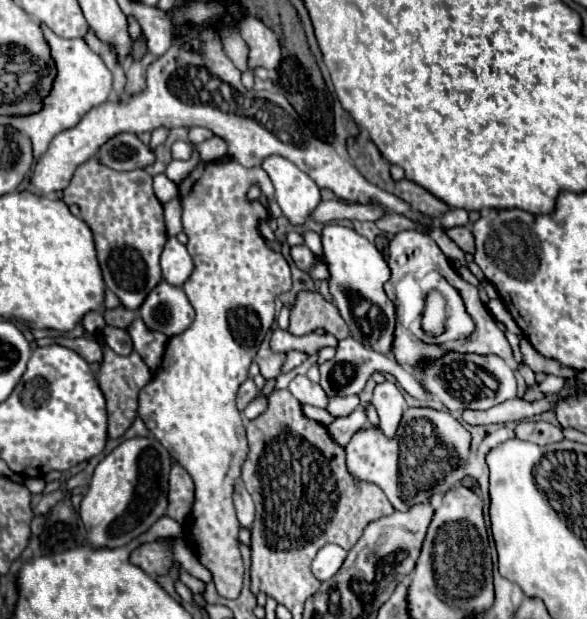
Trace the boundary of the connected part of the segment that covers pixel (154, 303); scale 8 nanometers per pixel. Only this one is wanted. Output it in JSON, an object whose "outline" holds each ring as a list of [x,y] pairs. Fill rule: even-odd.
{"outline":[[[163,280],[143,302],[139,316],[149,330],[159,330],[167,338],[173,338],[191,326],[195,310],[181,288],[171,286]]]}

